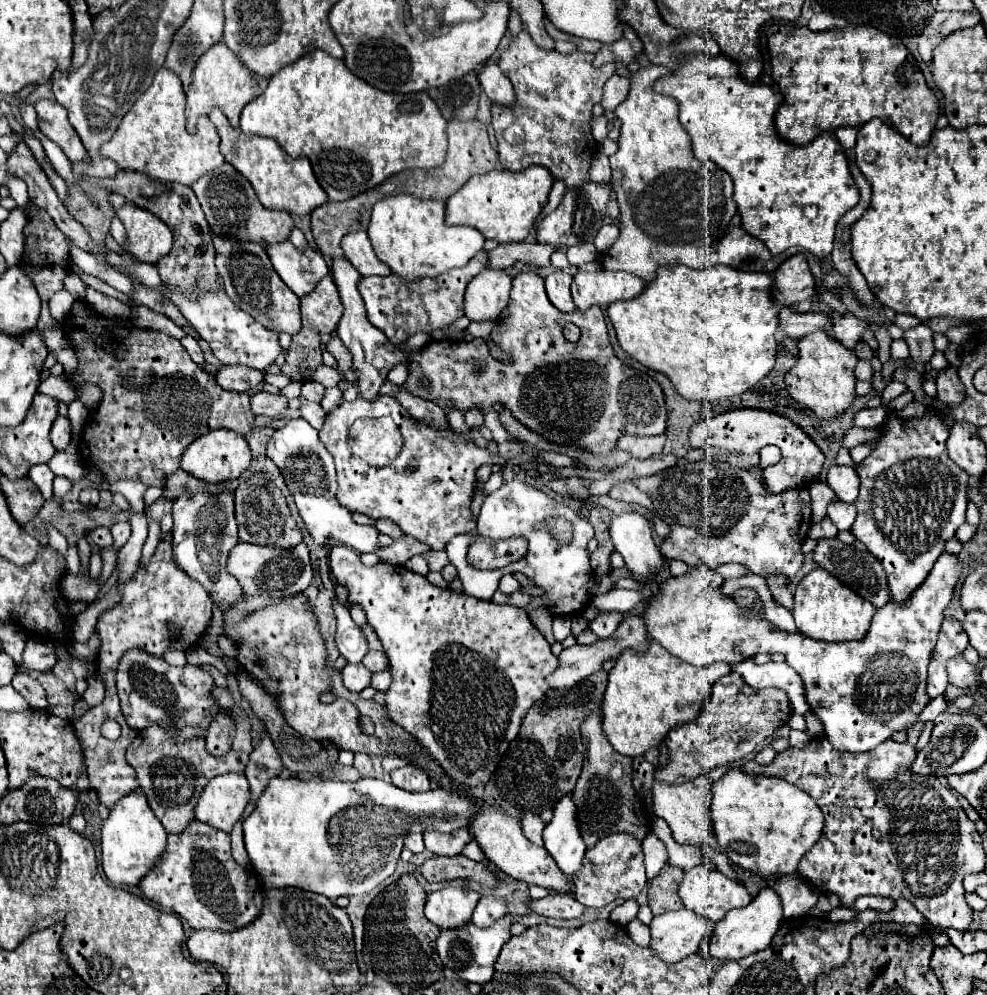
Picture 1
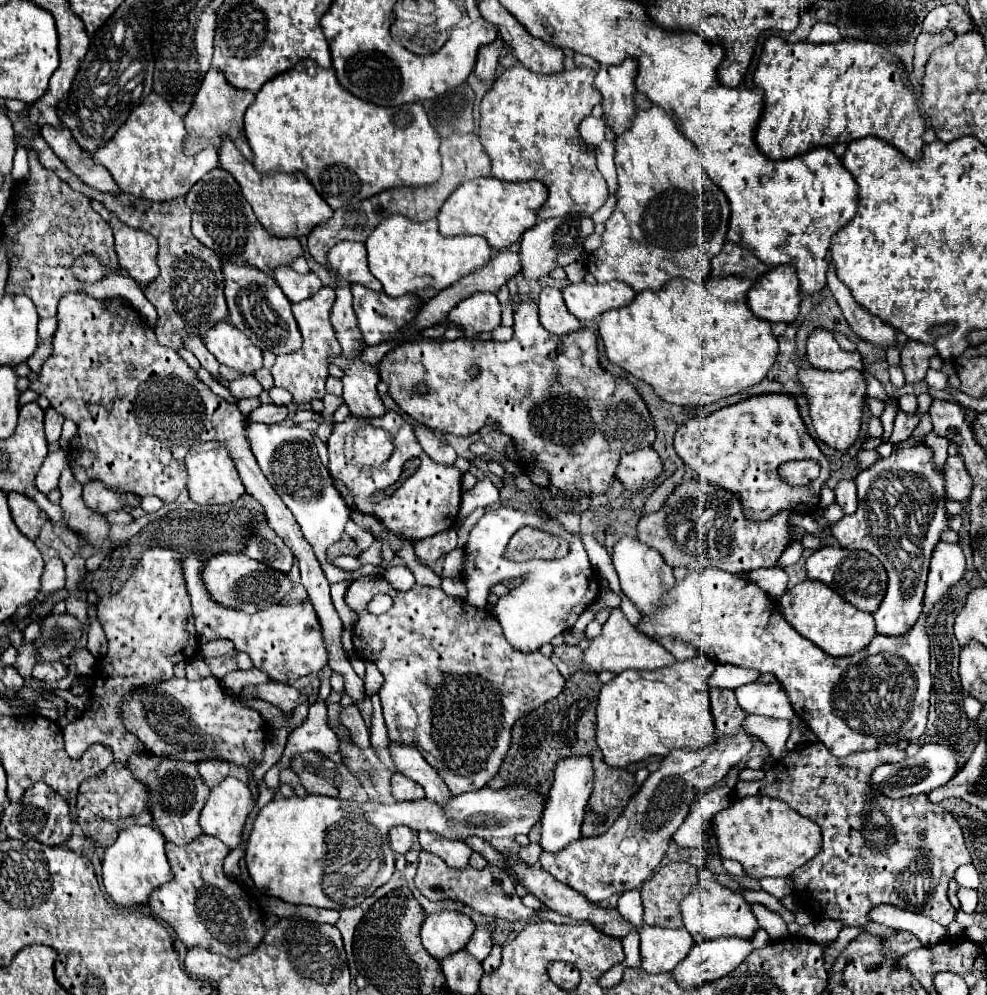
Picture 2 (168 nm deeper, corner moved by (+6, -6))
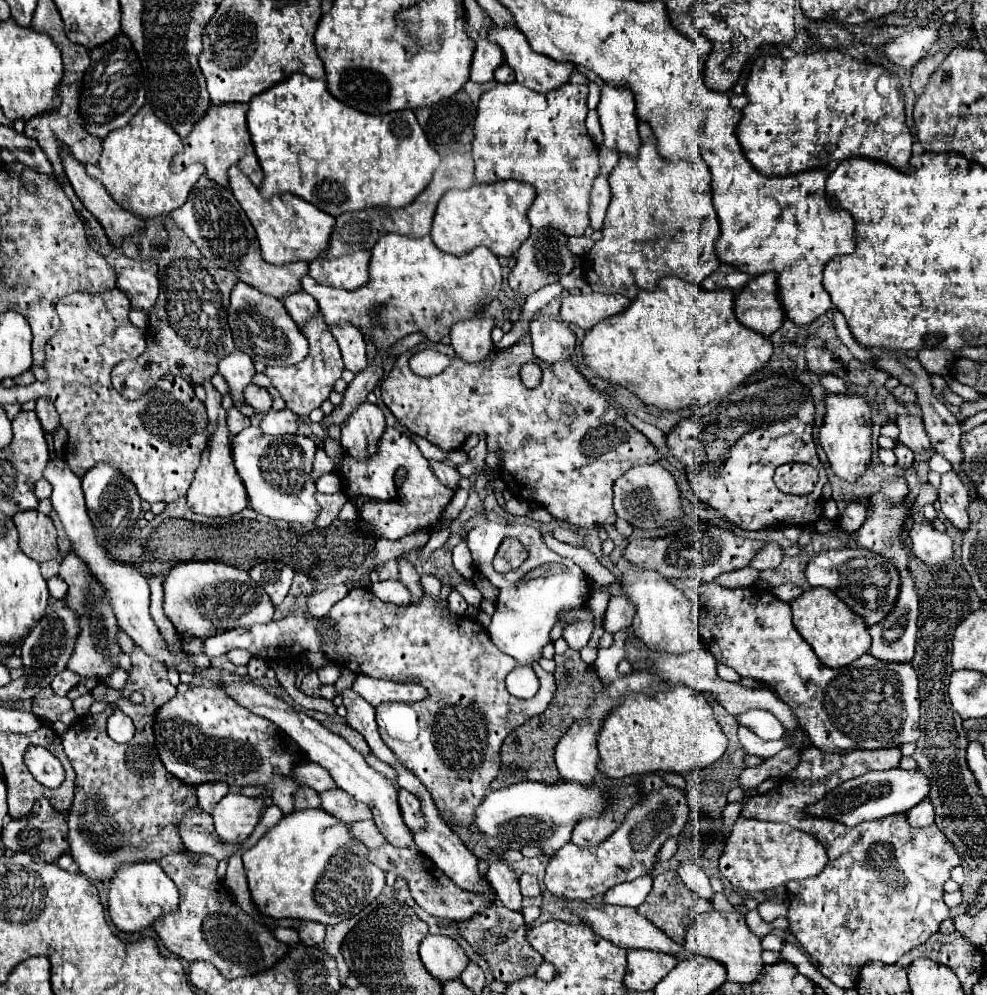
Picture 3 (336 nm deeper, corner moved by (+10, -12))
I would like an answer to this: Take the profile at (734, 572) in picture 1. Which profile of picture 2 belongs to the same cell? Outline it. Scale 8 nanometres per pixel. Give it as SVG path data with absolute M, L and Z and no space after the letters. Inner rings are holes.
M770 567L770 569L754 569L746 575L748 581L758 583L768 595L774 595L774 599L782 597L782 591L786 591L786 581L788 575L780 567Z

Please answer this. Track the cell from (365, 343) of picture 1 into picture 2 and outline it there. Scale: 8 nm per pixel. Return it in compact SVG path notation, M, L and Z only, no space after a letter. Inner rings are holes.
M354 357L350 361L350 367L344 373L346 375L342 379L342 383L344 383L344 395L342 397L344 397L344 403L350 409L350 415L354 415L354 417L370 417L370 419L378 417L378 415L384 415L386 407L384 407L384 403L382 403L382 399L380 399L380 395L376 391L376 383L380 381L376 367L374 365L362 365L360 359Z

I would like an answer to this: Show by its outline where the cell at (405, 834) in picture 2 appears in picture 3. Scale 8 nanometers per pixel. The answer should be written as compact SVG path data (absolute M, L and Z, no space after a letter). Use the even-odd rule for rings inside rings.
M356 821L356 823L352 825L352 833L354 833L354 837L358 837L368 849L376 849L376 847L388 843L386 837L382 835L382 831L376 827L374 821Z

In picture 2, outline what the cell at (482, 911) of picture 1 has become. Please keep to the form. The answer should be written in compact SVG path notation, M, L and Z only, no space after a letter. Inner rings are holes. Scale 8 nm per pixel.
M476 927L472 939L466 945L466 951L470 951L470 955L482 963L490 955L490 949L492 949L490 931L486 927Z

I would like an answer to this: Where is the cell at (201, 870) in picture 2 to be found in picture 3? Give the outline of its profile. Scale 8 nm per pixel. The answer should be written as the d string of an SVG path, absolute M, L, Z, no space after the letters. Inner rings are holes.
M170 853L160 859L162 869L170 875L180 891L178 909L154 921L160 941L186 961L210 961L222 975L234 979L268 969L278 957L286 955L286 943L274 939L268 927L254 921L232 901L230 891L216 877L218 859L206 853Z

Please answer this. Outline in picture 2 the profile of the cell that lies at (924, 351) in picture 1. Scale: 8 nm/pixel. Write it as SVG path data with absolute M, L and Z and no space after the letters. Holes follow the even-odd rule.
M908 341L904 345L904 351L902 351L902 371L904 371L904 377L906 377L906 383L918 383L922 381L924 377L920 377L918 371L928 371L928 361L930 357L936 355L936 349L930 347L930 345L924 345L924 343L918 343L918 341Z

